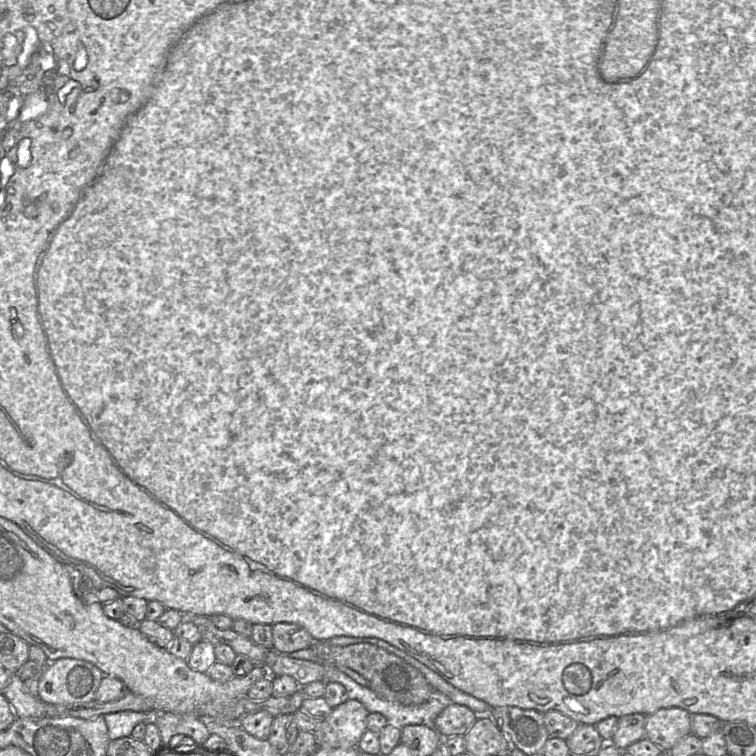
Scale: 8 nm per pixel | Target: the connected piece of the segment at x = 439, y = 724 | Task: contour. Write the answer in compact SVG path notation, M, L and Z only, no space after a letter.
M452 703L436 717L434 727L442 738L464 736L477 717L478 715L470 708Z

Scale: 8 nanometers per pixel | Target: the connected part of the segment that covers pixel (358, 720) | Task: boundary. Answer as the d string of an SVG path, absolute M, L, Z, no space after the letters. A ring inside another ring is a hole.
M355 699L332 709L313 732L317 747L348 749L357 747L367 730L369 711Z

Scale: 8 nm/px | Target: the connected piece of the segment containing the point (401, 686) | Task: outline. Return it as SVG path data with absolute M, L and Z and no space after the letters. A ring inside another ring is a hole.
M315 641L311 649L318 659L329 664L347 666L364 676L369 681L369 688L381 698L402 705L419 705L431 695L433 688L424 675L405 659L371 643L333 645L329 641Z

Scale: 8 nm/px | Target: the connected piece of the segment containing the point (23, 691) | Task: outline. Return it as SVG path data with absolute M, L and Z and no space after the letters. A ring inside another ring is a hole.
M10 673L11 678L4 690L4 696L9 701L16 717L45 717L46 703L38 696L31 695L18 673Z

